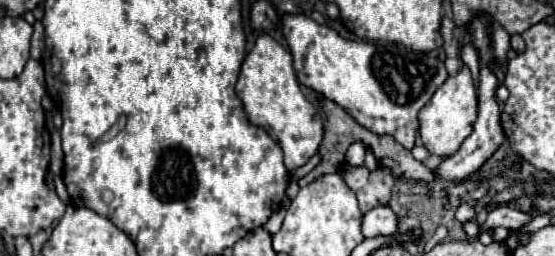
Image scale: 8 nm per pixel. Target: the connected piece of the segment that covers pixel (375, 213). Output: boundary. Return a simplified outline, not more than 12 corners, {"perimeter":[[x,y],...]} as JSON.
{"perimeter":[[390,207],[370,209],[362,217],[366,239],[392,235],[398,219]]}

